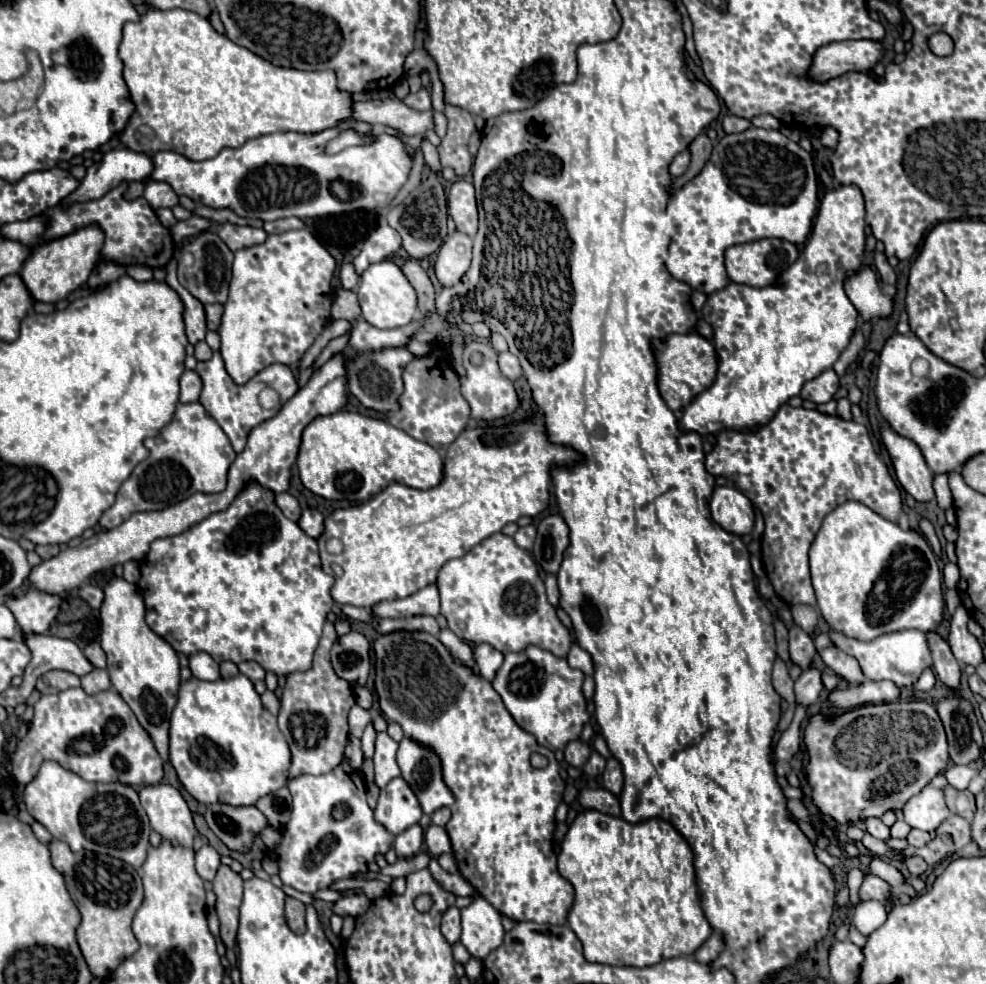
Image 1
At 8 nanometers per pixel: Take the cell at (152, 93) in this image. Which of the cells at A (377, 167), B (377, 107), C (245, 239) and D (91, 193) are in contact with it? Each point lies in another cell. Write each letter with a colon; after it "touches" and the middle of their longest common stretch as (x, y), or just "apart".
A: touches (253, 139)
B: touches (352, 112)
C: apart
D: touches (137, 150)

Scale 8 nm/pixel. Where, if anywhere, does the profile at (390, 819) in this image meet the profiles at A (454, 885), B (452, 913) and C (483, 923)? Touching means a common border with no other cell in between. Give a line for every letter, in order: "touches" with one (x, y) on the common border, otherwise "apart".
A: apart
B: apart
C: apart

